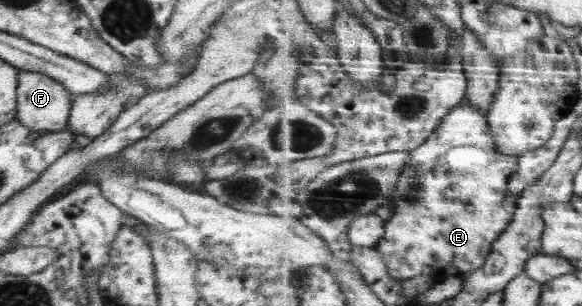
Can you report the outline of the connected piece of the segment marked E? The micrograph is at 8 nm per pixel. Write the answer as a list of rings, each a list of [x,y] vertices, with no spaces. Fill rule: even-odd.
[[[470,102],[456,107],[440,128],[412,153],[411,163],[391,198],[395,217],[387,223],[384,241],[376,245],[389,262],[390,276],[407,280],[419,275],[433,275],[435,283],[439,283],[481,269],[487,263],[494,243],[502,239],[517,216],[520,199],[517,194],[511,194],[510,183],[515,173],[519,173],[521,156],[507,156],[498,149],[498,140],[487,114]]]

